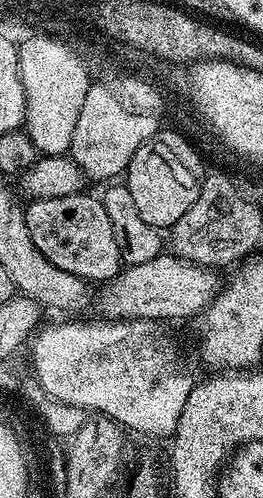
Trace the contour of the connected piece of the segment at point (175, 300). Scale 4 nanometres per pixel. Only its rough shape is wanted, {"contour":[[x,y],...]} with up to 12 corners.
{"contour":[[161,254],[99,290],[101,317],[188,320],[217,273]]}

